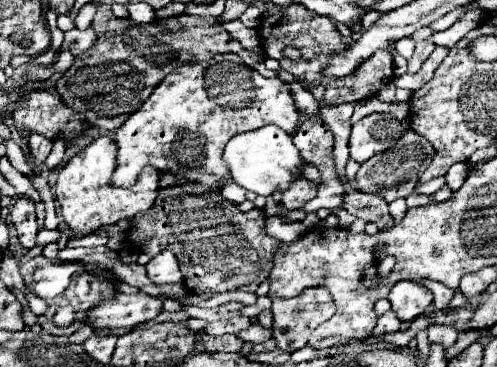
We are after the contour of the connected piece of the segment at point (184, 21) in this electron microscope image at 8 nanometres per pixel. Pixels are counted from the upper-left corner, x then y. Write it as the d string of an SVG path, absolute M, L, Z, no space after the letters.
M174 16L154 20L150 24L136 24L130 18L104 18L104 28L114 28L102 34L90 50L74 56L72 66L56 82L60 98L76 112L84 114L90 126L102 130L120 128L130 114L134 114L152 94L152 90L178 66L188 62L208 62L214 54L234 52L250 68L266 78L274 78L276 72L264 68L264 58L242 48L212 16Z

